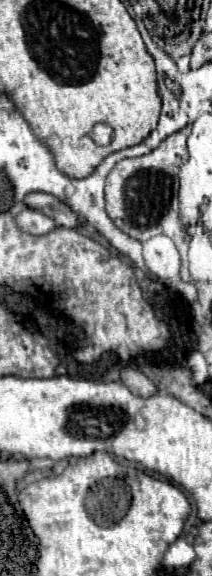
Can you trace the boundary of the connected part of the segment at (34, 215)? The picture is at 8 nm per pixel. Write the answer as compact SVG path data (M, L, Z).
M24 208L20 214L16 214L16 224L22 228L22 232L34 234L34 236L42 236L56 228L56 222L52 218L32 208Z

